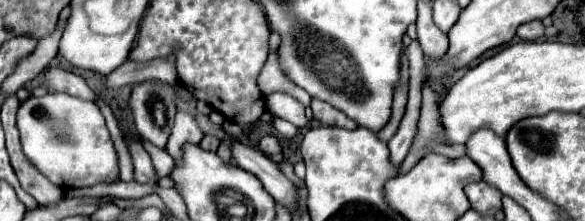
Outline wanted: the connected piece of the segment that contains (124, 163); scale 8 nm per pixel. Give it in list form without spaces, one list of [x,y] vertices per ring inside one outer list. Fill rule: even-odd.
[[[96,96],[95,103],[98,105],[105,118],[106,125],[110,132],[115,150],[119,158],[119,179],[124,180],[126,182],[130,182],[134,180],[133,164],[127,144],[123,137],[122,130],[120,129],[118,121],[116,120],[115,115],[110,106],[108,106],[104,102],[104,100],[101,99],[99,96]]]

